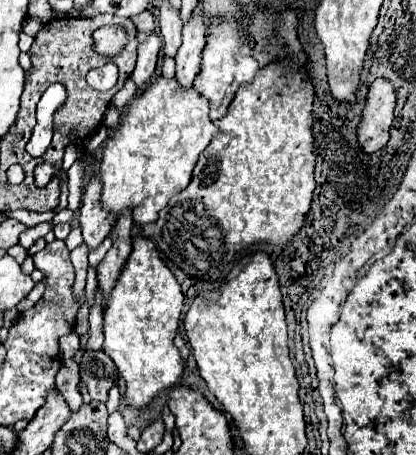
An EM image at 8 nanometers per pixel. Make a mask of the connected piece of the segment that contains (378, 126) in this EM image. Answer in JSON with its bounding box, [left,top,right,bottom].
[356,78,396,154]

